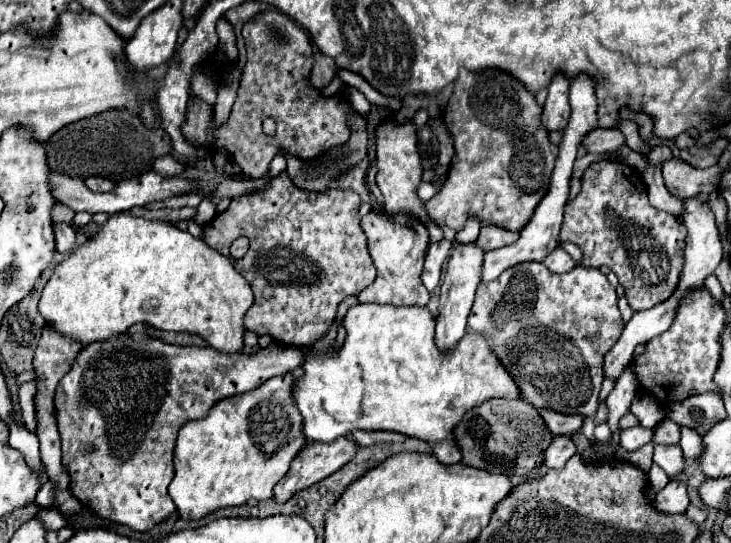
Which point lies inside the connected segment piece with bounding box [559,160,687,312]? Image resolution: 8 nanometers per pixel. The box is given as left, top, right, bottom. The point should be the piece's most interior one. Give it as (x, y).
(611, 220)

